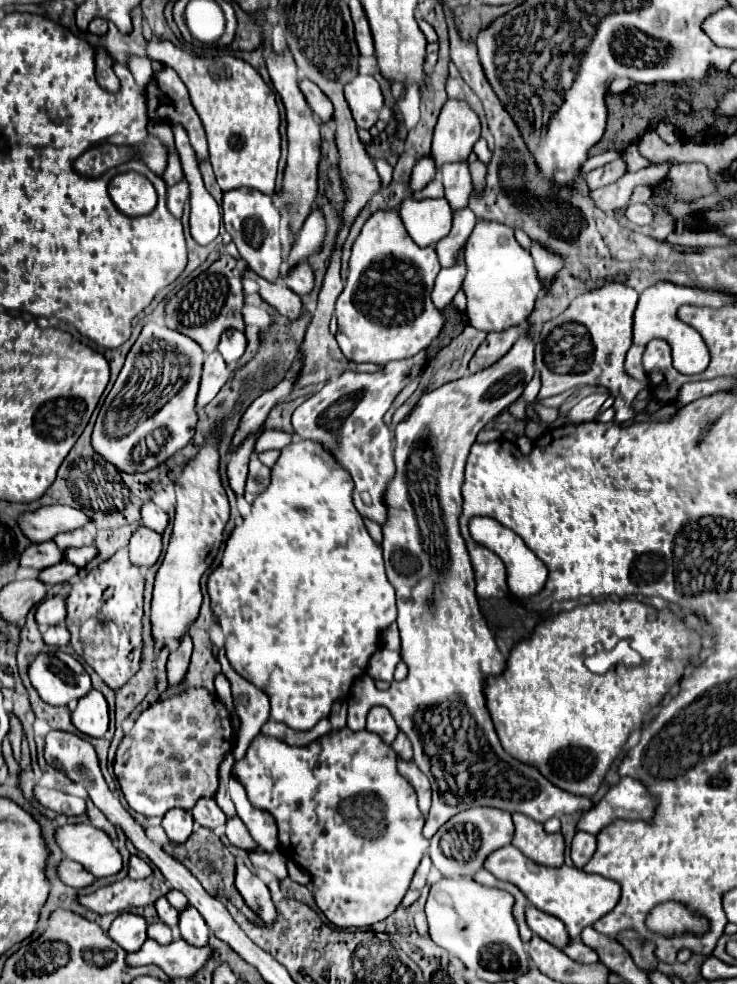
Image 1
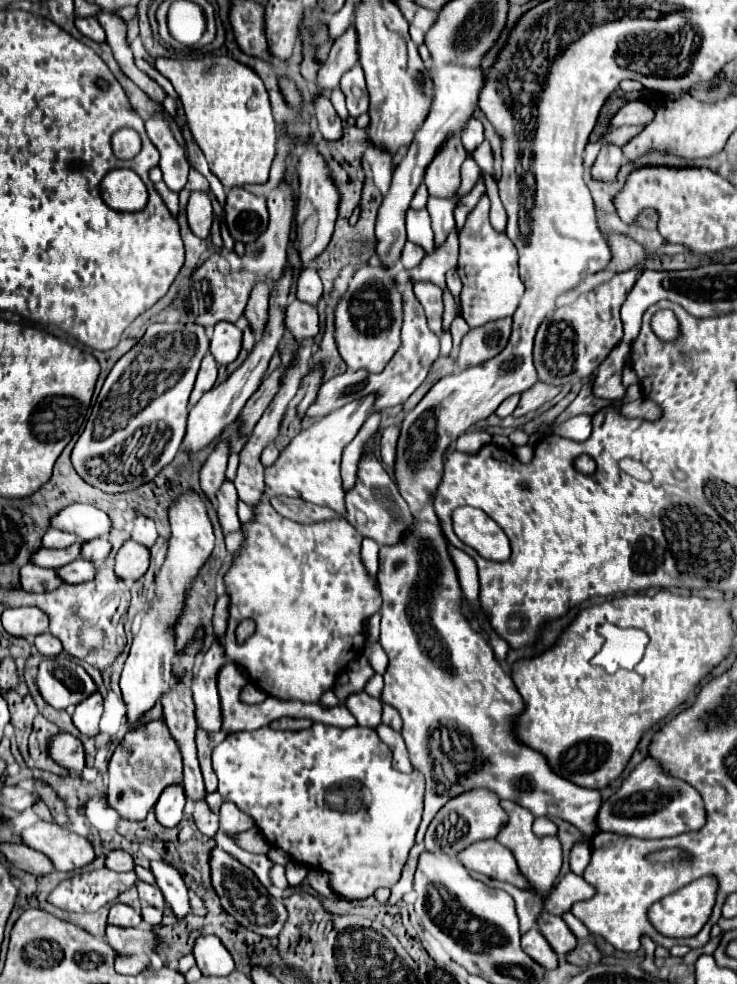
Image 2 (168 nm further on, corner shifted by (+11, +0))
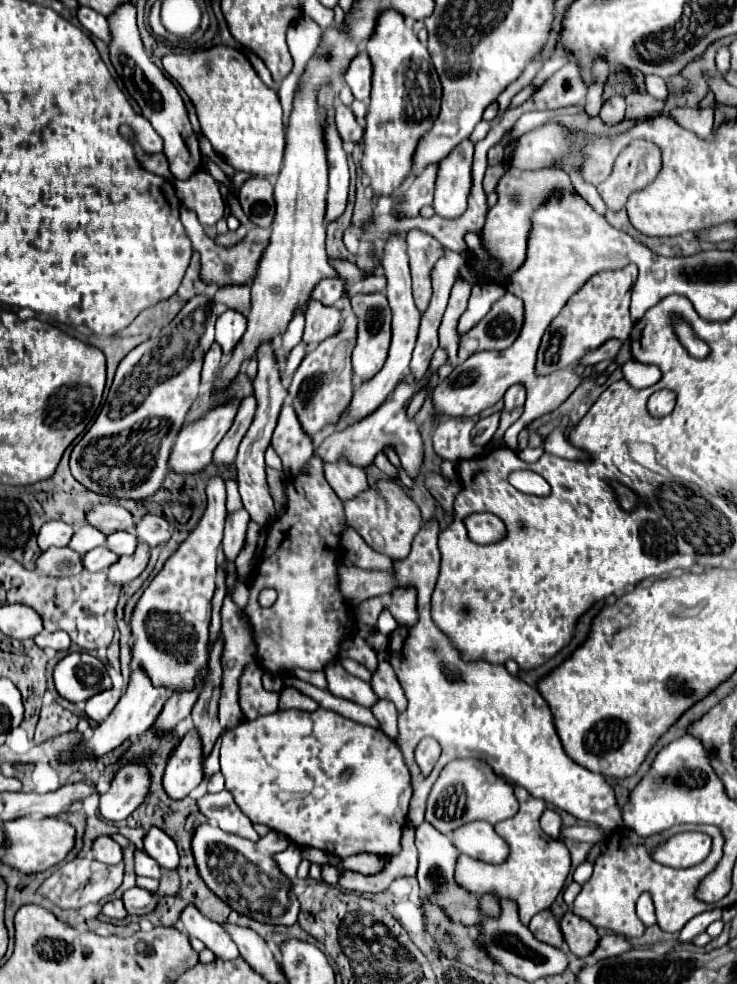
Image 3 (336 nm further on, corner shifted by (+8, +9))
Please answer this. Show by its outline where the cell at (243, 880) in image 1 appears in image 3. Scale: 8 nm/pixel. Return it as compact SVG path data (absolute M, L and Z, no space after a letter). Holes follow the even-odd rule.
M202 823L200 829L192 833L192 855L196 857L196 869L200 869L208 889L240 915L248 915L260 923L272 925L294 925L300 911L300 903L292 893L290 879L278 869L274 861L274 855L286 847L288 837L276 831L270 831L258 843L236 837L232 833L224 833L220 827L210 823ZM250 879L256 879L256 883Z

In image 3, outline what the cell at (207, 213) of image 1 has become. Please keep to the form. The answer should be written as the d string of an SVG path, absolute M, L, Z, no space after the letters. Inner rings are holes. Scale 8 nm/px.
M198 171L186 181L174 181L176 197L180 197L182 205L194 209L202 225L216 225L224 217L224 199L220 193L220 185L208 171Z

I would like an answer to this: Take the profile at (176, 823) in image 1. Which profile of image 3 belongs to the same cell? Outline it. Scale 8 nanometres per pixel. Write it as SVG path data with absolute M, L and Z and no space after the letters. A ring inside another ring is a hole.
M190 729L166 761L164 789L170 799L184 799L204 779L204 753L200 733Z

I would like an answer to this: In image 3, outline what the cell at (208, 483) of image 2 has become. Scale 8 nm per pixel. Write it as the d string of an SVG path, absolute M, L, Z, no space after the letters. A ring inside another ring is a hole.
M212 477L206 487L208 507L196 529L180 545L180 549L166 561L162 571L144 589L136 607L132 609L130 629L134 645L132 659L140 663L148 679L156 687L166 687L170 693L192 691L196 677L204 685L208 677L208 641L210 641L210 613L216 579L216 555L222 543L222 529L226 519L226 487L220 477Z

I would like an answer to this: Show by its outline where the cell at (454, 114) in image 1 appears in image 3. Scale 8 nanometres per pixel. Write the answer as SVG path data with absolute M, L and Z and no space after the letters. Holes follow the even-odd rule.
M466 139L440 161L434 211L444 219L458 219L466 211L466 199L472 187L472 141Z

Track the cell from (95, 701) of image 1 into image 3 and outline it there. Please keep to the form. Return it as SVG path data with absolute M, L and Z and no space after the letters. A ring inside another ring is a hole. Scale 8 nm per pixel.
M108 689L108 691L94 695L92 699L86 701L86 715L96 723L104 721L112 713L112 709L120 701L120 697L122 697L120 689Z

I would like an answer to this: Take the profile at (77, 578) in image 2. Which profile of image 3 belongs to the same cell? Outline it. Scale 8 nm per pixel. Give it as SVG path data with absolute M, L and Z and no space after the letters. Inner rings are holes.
M102 545L84 555L84 567L88 571L102 571L102 569L108 569L110 565L114 565L118 559L120 557L116 553L112 553L108 547Z

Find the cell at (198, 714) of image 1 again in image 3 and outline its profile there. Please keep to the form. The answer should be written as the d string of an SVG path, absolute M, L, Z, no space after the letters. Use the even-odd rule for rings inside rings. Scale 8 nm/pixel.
M144 765L124 767L112 781L110 789L100 795L100 815L106 821L126 819L146 797L150 787L148 769Z

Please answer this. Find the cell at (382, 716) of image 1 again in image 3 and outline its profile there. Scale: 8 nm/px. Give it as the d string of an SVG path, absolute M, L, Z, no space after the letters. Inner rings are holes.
M330 661L324 667L324 673L326 673L326 681L328 681L328 691L332 695L354 701L364 707L372 707L378 701L378 697L372 693L372 687L366 681L344 671L340 661Z

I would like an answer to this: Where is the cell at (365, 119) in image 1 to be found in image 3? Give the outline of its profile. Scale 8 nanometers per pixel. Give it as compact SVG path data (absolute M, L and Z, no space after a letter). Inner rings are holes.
M360 53L352 59L348 71L346 71L346 83L350 85L354 97L362 103L370 101L370 77L372 77L372 61L368 53Z

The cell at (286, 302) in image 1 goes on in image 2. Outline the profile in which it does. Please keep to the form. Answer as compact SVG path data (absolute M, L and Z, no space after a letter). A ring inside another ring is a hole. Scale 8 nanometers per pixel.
M291 300L287 304L287 314L285 314L285 326L287 330L297 338L313 338L319 332L319 316L317 310L301 300Z

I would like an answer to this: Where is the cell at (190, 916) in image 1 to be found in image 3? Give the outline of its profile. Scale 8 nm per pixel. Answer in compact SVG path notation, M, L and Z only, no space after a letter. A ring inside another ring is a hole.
M150 827L142 841L144 841L144 851L150 857L154 857L160 863L160 867L164 867L164 869L176 867L178 851L176 851L176 845L168 833L164 833L158 827Z

